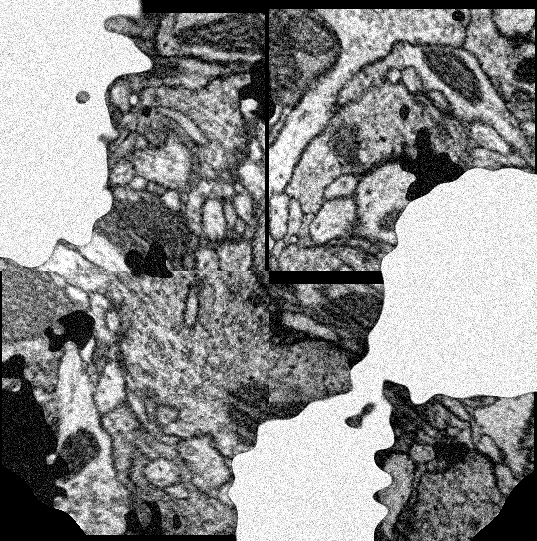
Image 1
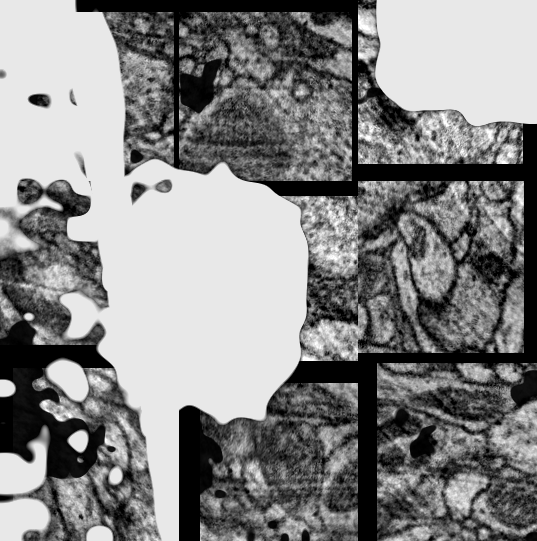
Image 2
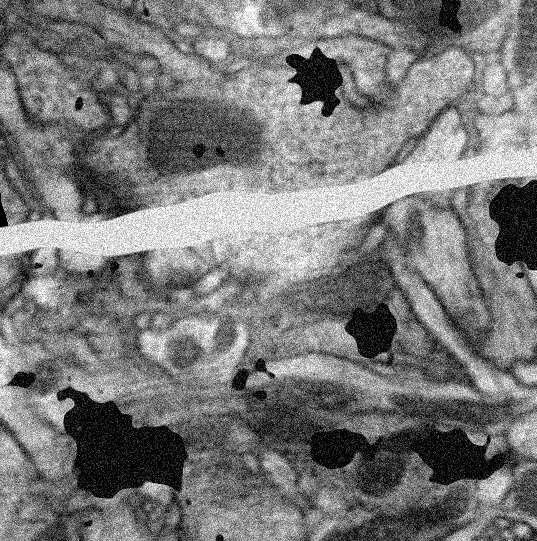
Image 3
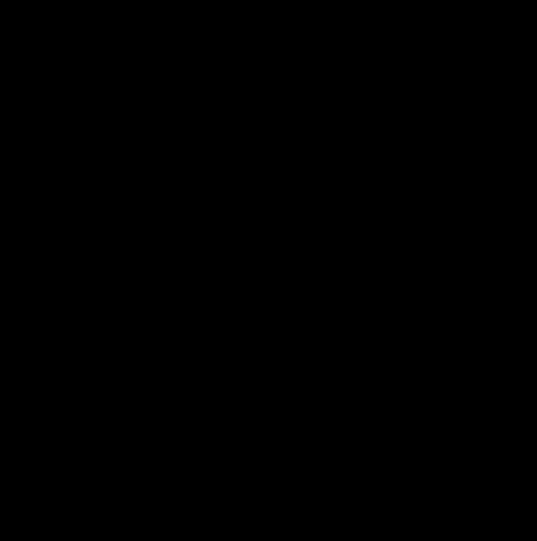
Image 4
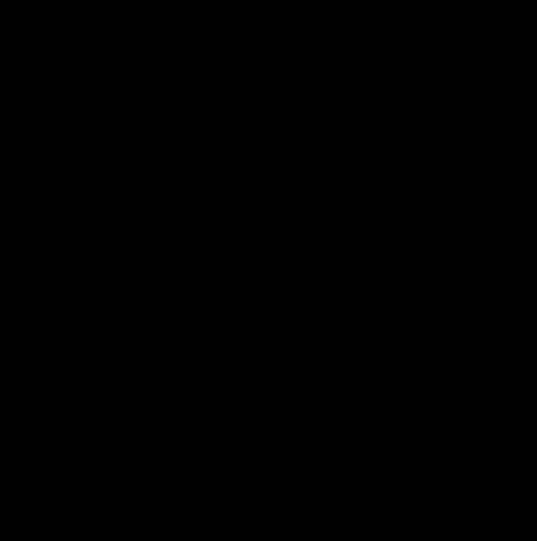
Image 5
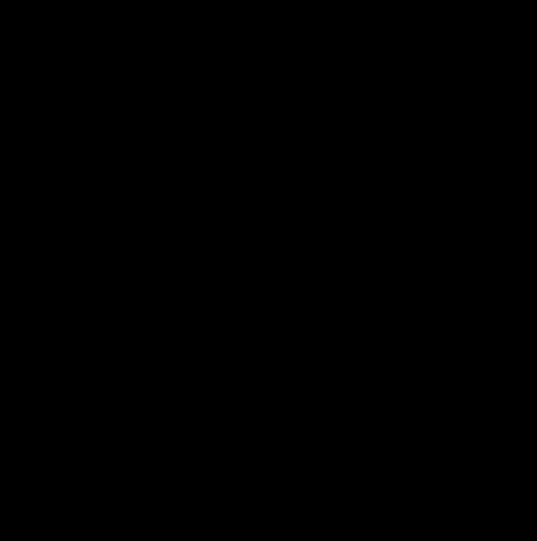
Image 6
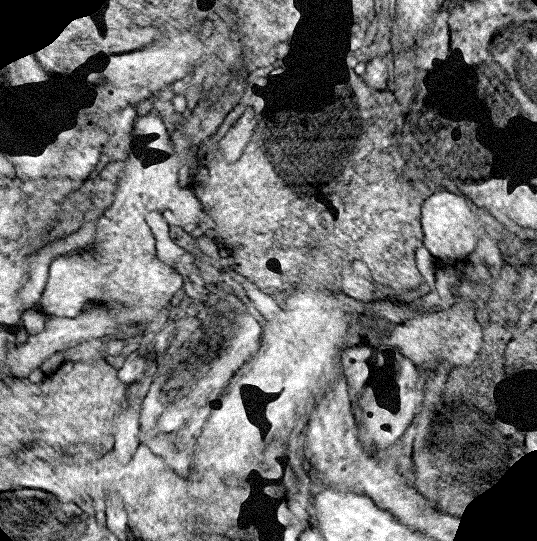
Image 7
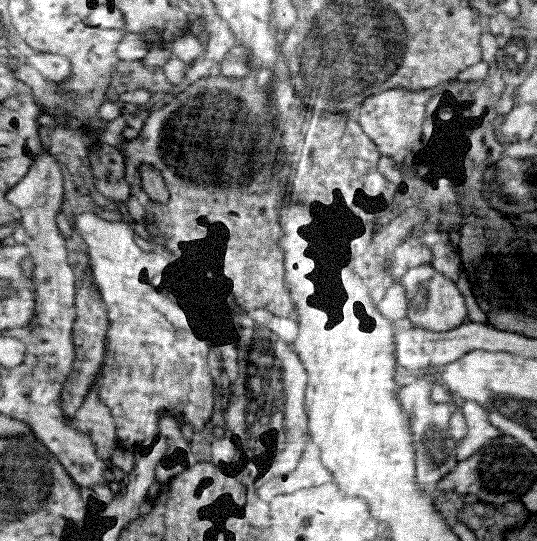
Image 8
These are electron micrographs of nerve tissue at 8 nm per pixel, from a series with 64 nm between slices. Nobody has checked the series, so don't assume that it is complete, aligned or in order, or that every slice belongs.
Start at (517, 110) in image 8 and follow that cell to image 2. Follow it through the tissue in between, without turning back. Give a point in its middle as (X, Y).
(507, 157)

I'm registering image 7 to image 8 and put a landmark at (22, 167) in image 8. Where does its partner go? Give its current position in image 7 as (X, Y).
(150, 42)

